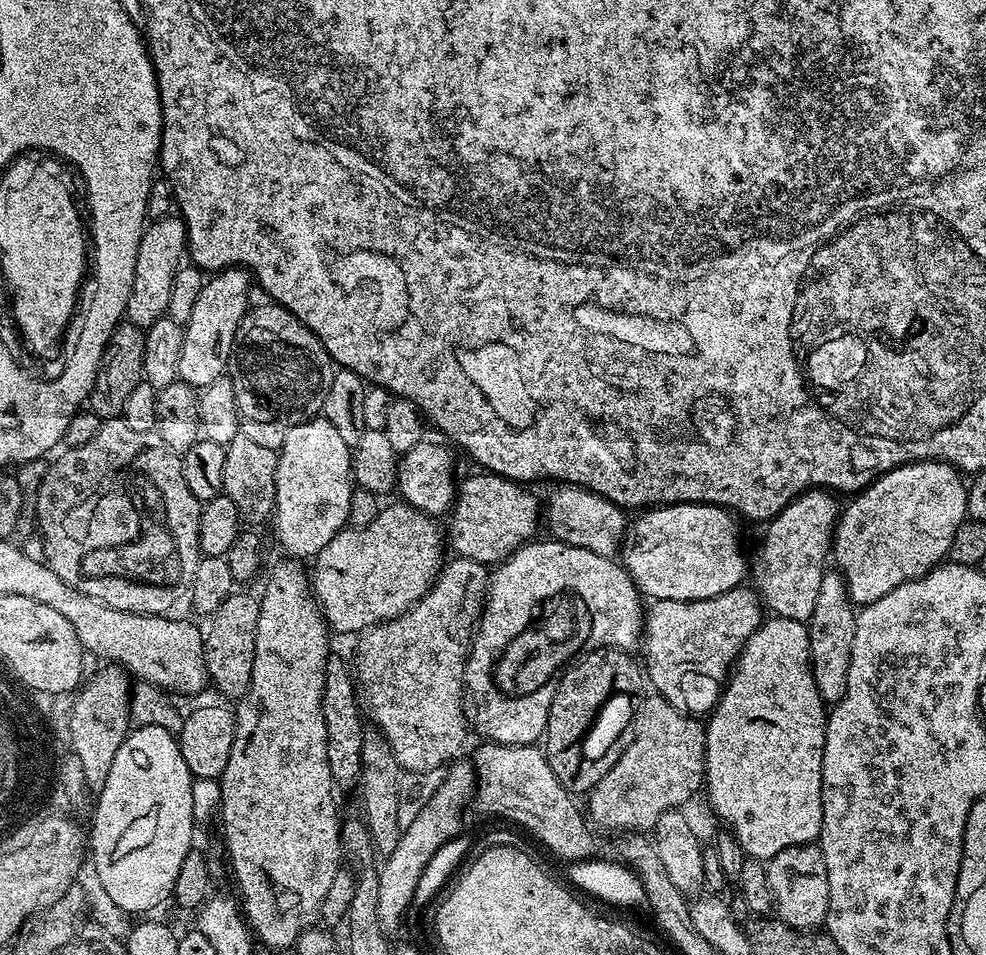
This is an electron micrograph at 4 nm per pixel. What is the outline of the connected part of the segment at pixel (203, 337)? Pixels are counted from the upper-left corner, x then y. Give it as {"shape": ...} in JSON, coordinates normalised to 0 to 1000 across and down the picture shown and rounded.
{"shape":[[[229,281],[218,287],[212,288],[208,292],[207,298],[205,299],[205,308],[201,308],[201,316],[197,316],[197,326],[193,329],[193,337],[189,340],[186,340],[187,347],[187,357],[185,358],[184,371],[181,372],[181,379],[178,385],[178,393],[182,397],[188,398],[194,406],[200,408],[213,404],[213,400],[217,400],[217,396],[228,393],[229,386],[231,384],[231,377],[235,374],[235,359],[237,358],[237,350],[241,346],[241,341],[245,337],[247,328],[252,326],[254,321],[254,315],[252,315],[252,293],[254,297],[254,289],[251,284],[246,281]]]}

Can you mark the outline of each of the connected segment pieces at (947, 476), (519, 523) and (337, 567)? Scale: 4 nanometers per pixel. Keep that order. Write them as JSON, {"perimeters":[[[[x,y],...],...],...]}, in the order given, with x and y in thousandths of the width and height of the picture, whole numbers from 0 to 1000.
{"perimeters":[[[[939,482],[914,486],[913,489],[885,503],[860,529],[855,529],[848,546],[844,568],[846,591],[860,616],[860,627],[865,634],[875,635],[890,630],[911,614],[932,603],[938,603],[960,583],[968,555],[976,551],[982,540],[982,511],[979,499],[963,486]]],[[[502,496],[487,497],[491,498],[479,498],[476,503],[466,504],[460,527],[456,532],[458,546],[455,547],[454,553],[452,549],[452,561],[456,566],[457,577],[459,574],[462,582],[472,582],[492,593],[502,593],[514,586],[519,579],[545,560],[544,548],[547,550],[550,545],[550,528],[547,523],[544,525],[542,516],[531,512],[534,510],[530,506]]],[[[401,526],[386,531],[379,547],[370,553],[350,552],[324,578],[314,591],[314,615],[320,625],[325,640],[329,643],[329,650],[334,659],[341,662],[368,663],[379,653],[387,653],[390,649],[404,647],[414,637],[433,622],[434,617],[442,610],[451,590],[452,561],[439,541],[431,536],[418,532],[415,528]]]]}

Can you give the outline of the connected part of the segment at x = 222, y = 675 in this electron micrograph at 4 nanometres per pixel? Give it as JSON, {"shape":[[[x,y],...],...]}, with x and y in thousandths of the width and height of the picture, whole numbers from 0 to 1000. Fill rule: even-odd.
{"shape":[[[243,618],[236,619],[219,641],[215,642],[211,658],[207,663],[207,692],[211,698],[211,710],[214,719],[220,720],[227,729],[232,729],[235,735],[252,726],[254,710],[258,702],[258,681],[260,680],[260,664],[262,662],[263,627],[259,623],[251,624]]]}

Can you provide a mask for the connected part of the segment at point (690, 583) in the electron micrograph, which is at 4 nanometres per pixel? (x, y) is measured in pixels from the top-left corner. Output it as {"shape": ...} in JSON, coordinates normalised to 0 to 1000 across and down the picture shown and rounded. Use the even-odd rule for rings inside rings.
{"shape":[[[675,528],[650,535],[645,546],[640,546],[631,571],[631,590],[645,610],[650,625],[666,628],[711,628],[736,622],[752,615],[761,599],[751,575],[751,557],[746,554],[747,541],[729,528]]]}

